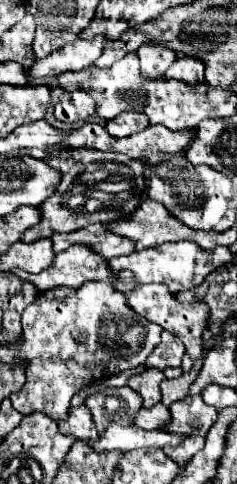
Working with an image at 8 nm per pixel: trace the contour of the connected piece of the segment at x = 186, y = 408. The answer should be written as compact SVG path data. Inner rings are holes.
M185 396L183 400L173 402L169 406L169 412L171 412L171 420L167 432L189 436L187 442L191 442L189 450L193 456L203 448L205 434L217 420L217 410L209 408L201 400L201 396Z

